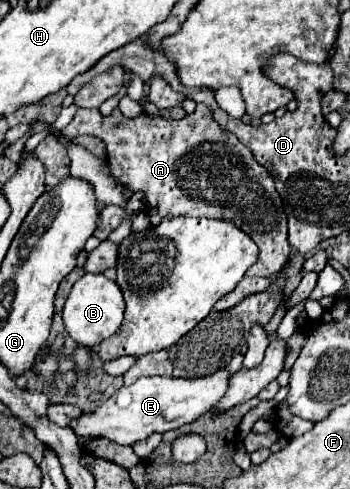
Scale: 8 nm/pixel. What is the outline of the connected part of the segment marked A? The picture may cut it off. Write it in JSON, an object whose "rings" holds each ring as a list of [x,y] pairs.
{"rings":[[[197,104],[193,114],[187,114],[181,120],[165,120],[155,114],[147,114],[145,110],[137,118],[125,118],[117,108],[111,116],[101,118],[99,110],[85,110],[79,108],[75,118],[67,128],[61,130],[67,138],[80,135],[97,136],[105,142],[107,148],[107,164],[111,174],[133,192],[143,190],[147,196],[147,202],[157,212],[147,212],[153,226],[159,226],[163,216],[175,218],[175,216],[205,216],[205,218],[221,218],[227,222],[233,222],[237,228],[241,228],[245,234],[253,238],[253,242],[259,248],[257,262],[247,270],[247,276],[277,276],[291,254],[289,242],[287,242],[287,216],[283,210],[281,196],[275,190],[273,176],[265,166],[261,166],[251,150],[239,142],[237,136],[231,132],[225,132],[213,118],[205,104]]]}

